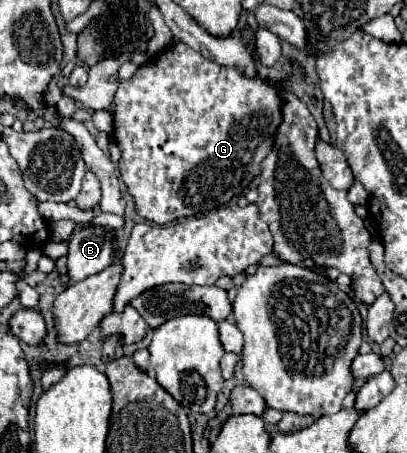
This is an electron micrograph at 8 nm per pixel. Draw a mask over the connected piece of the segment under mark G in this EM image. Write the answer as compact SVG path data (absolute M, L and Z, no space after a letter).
M180 41L148 59L134 77L122 81L114 107L112 135L122 151L118 163L122 181L134 197L136 213L158 225L204 215L240 195L260 173L260 163L270 153L274 131L280 125L278 87L258 77L242 77L238 69L222 67Z

